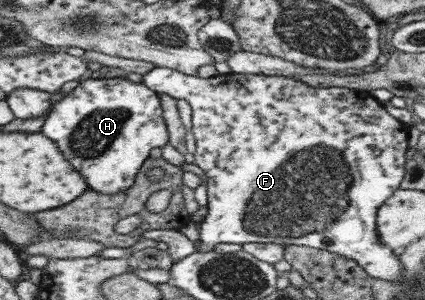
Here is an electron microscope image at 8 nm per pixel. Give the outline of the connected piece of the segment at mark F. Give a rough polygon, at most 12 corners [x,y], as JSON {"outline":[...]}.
{"outline":[[290,77],[142,81],[192,108],[197,251],[296,245],[397,283],[409,127]]}

